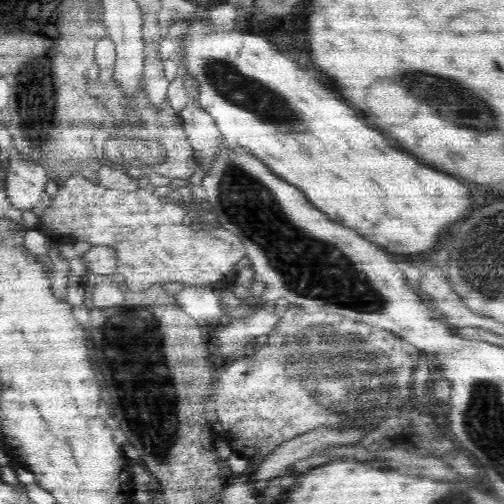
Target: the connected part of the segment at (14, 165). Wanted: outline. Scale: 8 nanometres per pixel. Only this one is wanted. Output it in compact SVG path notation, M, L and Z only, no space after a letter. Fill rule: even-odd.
M16 152L7 166L6 192L12 207L20 210L33 210L42 200L46 190L47 172L42 165L26 160Z

